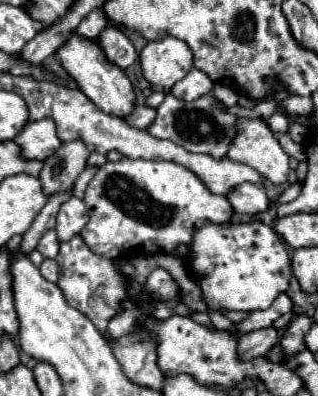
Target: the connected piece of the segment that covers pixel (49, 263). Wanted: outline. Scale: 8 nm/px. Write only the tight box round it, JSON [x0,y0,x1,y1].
[39,259,59,283]

